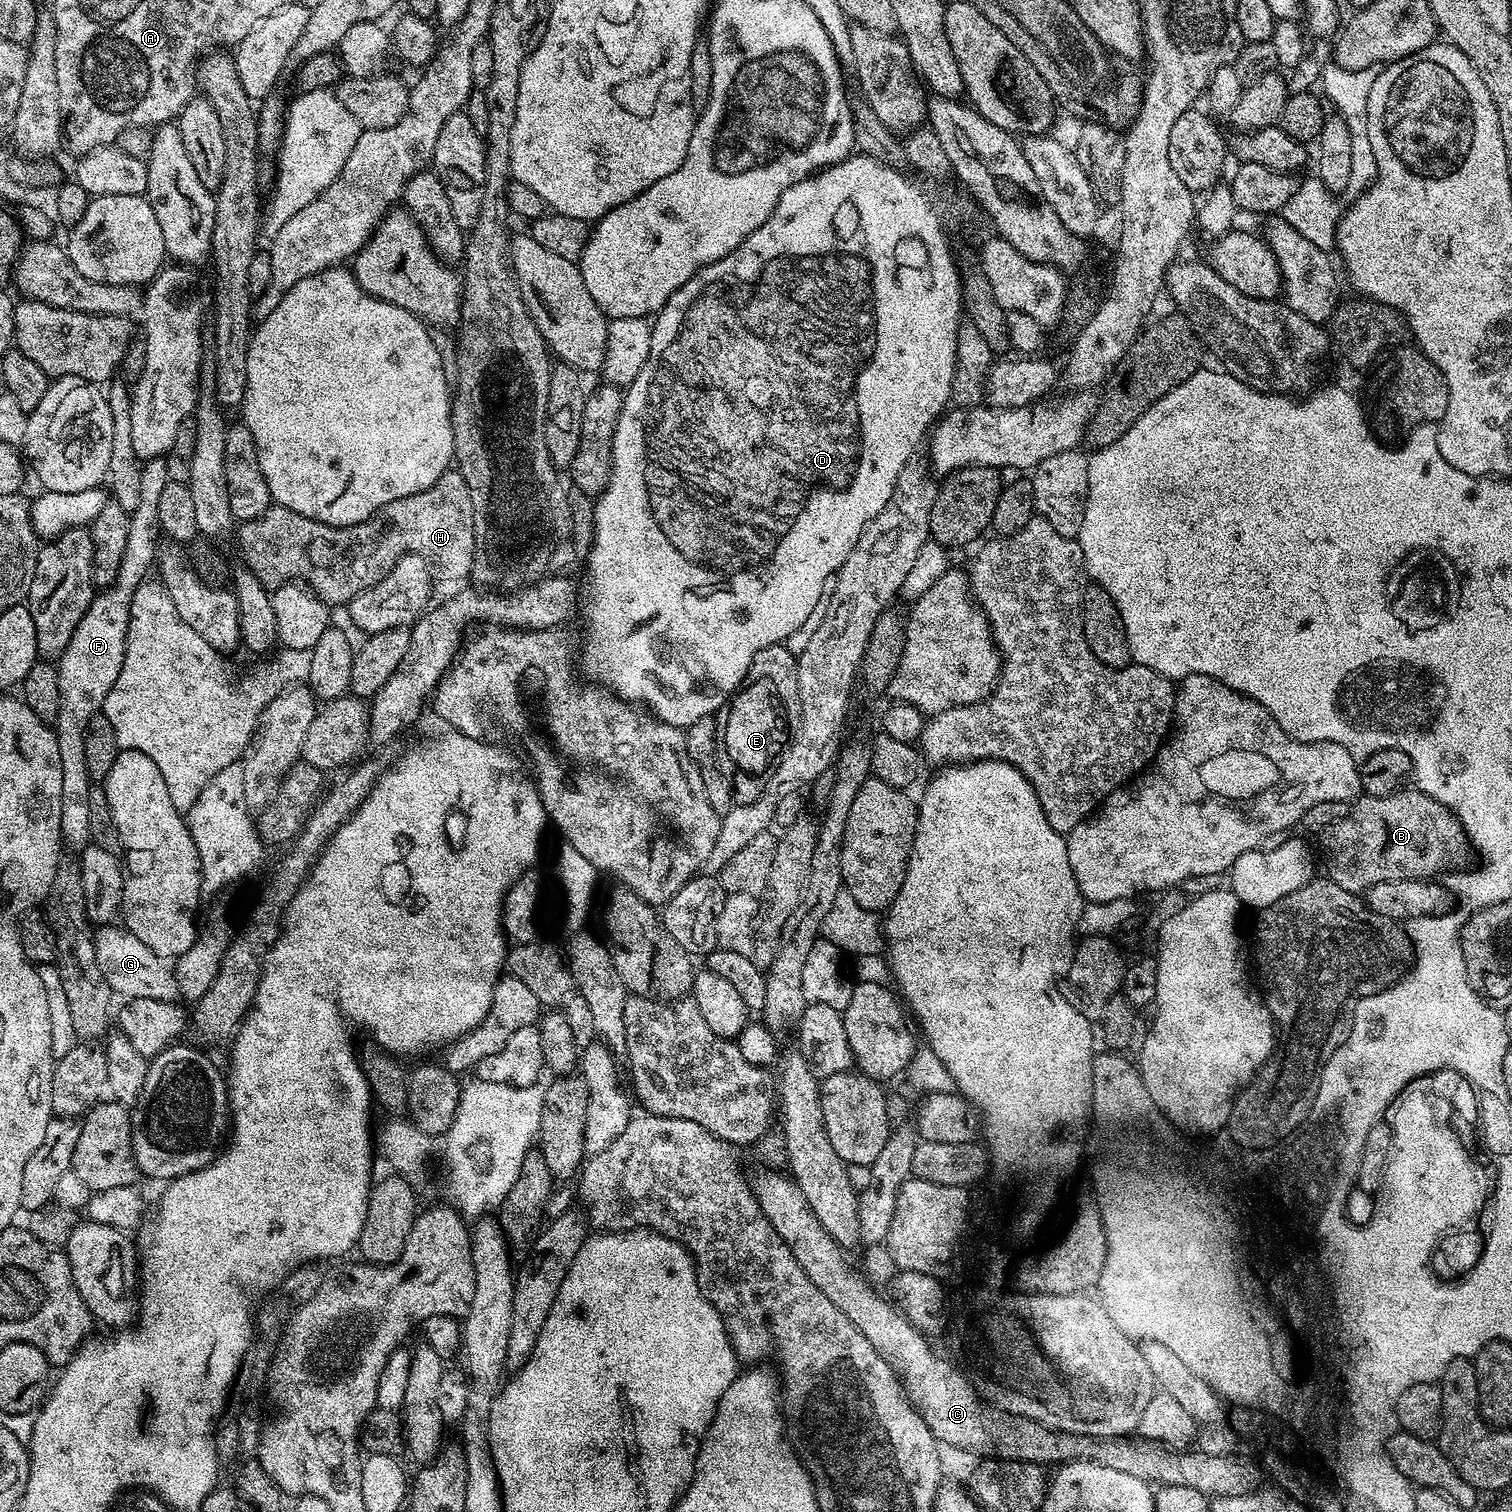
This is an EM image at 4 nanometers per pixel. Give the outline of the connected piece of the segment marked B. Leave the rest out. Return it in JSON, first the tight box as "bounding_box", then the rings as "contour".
{"bounding_box":[1322,790,1466,888],"contour":[[[1401,790],[1395,792],[1392,796],[1369,796],[1367,794],[1361,795],[1349,807],[1346,818],[1342,818],[1338,822],[1334,822],[1334,826],[1330,826],[1322,833],[1322,840],[1324,840],[1324,864],[1328,867],[1326,876],[1338,884],[1338,886],[1349,888],[1360,888],[1364,884],[1373,881],[1381,880],[1390,882],[1391,880],[1421,880],[1425,878],[1432,878],[1435,872],[1440,872],[1443,868],[1448,868],[1456,860],[1456,855],[1463,850],[1466,845],[1466,837],[1464,834],[1464,827],[1460,825],[1460,821],[1456,819],[1456,813],[1452,812],[1445,805],[1440,805],[1434,798],[1424,796],[1423,793],[1417,790]]]}

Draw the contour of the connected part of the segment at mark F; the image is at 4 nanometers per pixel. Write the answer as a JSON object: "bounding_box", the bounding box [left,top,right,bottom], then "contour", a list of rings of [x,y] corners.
{"bounding_box":[54,459,170,850],"contour":[[[155,459],[143,465],[141,502],[128,517],[130,534],[126,538],[126,554],[122,554],[122,562],[111,584],[93,595],[86,614],[82,614],[82,622],[78,622],[74,630],[74,638],[70,638],[70,646],[66,646],[66,650],[60,655],[56,664],[60,709],[54,721],[54,731],[58,742],[58,758],[62,762],[60,838],[65,845],[73,844],[76,850],[84,848],[90,840],[88,795],[93,785],[89,781],[86,770],[84,735],[90,718],[103,709],[106,694],[118,678],[118,670],[122,668],[128,637],[130,602],[134,598],[134,590],[139,584],[143,584],[149,575],[148,567],[156,556],[158,494],[162,494],[162,486],[166,486],[170,479],[167,466],[160,463],[164,462]]]}

